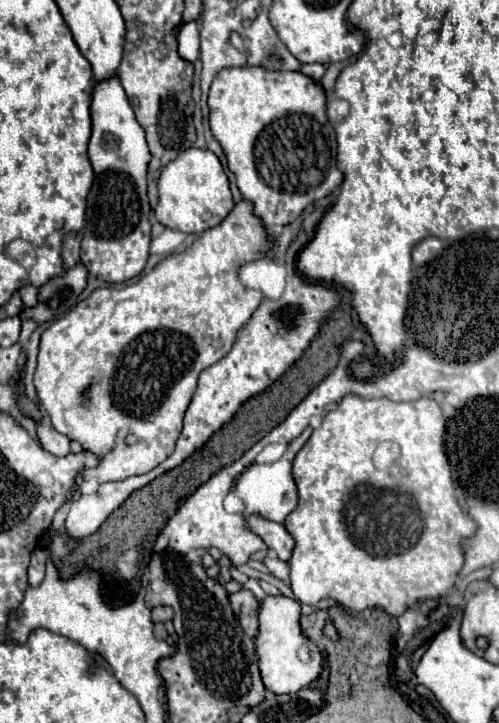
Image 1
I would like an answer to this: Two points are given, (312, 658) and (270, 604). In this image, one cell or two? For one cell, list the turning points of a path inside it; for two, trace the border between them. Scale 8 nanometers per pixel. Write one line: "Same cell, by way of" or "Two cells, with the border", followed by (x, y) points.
Same cell, by way of (312, 669), (296, 663)

